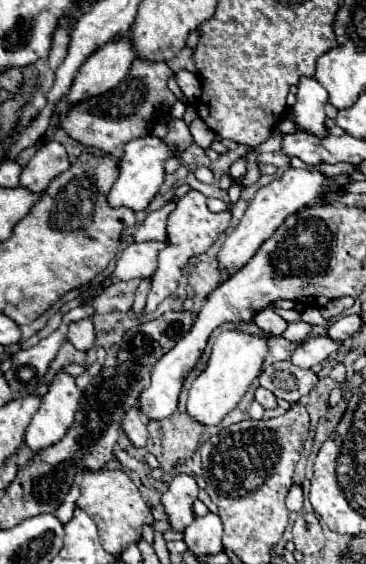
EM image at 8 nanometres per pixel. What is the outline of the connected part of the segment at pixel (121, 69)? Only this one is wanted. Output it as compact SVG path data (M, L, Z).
M128 36L110 40L100 46L76 72L74 82L66 94L68 104L78 104L92 96L100 96L114 90L128 74L134 56L134 48Z

